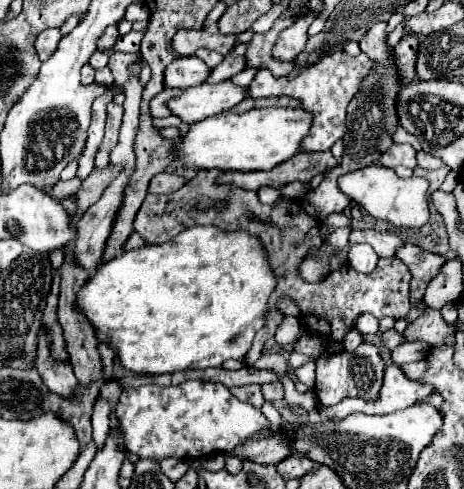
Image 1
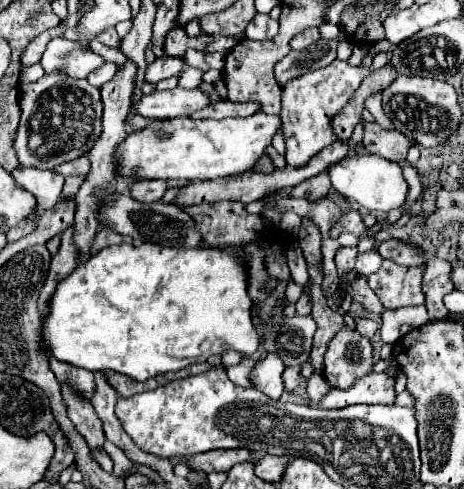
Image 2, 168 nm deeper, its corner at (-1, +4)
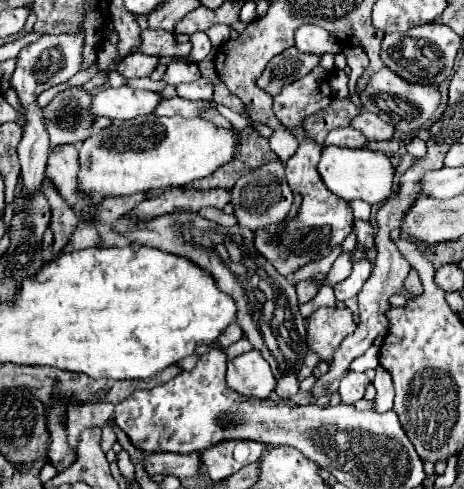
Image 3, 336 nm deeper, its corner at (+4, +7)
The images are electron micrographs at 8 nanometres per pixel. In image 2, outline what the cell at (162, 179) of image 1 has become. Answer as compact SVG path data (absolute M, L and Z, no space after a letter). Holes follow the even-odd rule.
M138 181L132 185L130 195L142 203L160 201L166 191L166 181Z

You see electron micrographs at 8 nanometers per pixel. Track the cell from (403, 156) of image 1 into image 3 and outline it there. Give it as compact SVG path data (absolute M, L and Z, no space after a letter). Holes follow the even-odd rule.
M361 112L359 116L353 118L351 126L355 130L359 130L367 140L393 140L393 134L395 134L395 128L385 124L379 116L375 114L369 114L369 112Z

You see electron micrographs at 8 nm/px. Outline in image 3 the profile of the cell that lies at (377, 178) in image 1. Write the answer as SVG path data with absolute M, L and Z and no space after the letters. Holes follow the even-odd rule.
M329 146L323 150L319 166L317 166L325 186L337 194L339 198L351 202L351 200L365 200L369 204L385 204L393 196L393 178L395 168L387 154L375 152L375 150L345 150Z

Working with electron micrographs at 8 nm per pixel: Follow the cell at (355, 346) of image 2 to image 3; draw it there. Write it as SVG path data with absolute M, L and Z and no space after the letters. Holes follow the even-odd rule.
M319 308L307 326L307 344L327 364L333 362L333 354L339 344L357 330L351 310L345 308Z

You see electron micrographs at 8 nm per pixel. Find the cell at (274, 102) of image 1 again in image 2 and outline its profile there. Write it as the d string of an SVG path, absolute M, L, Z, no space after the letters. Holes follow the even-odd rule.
M214 101L202 111L196 111L190 119L224 119L224 117L248 117L258 111L256 103L232 103L232 101Z

